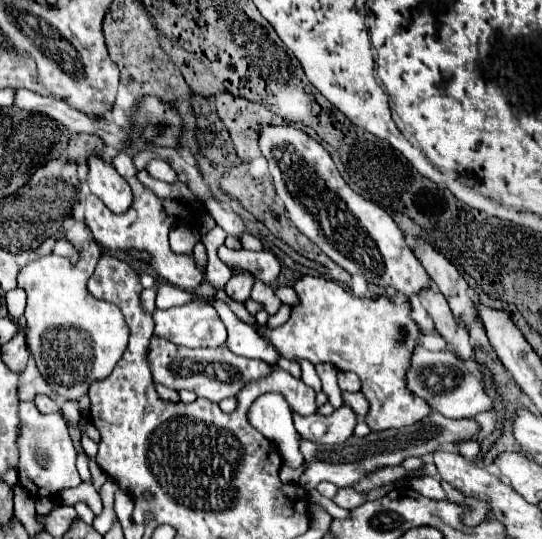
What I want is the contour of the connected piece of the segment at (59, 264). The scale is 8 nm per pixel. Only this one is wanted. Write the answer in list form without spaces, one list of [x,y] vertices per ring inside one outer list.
[[[73,216],[63,218],[60,224],[66,224],[64,233],[72,233],[72,240],[76,240],[74,244],[80,248],[82,252],[82,260],[80,264],[72,266],[68,262],[68,258],[60,258],[60,256],[44,256],[40,260],[28,262],[20,274],[18,274],[18,286],[26,290],[28,294],[28,306],[24,312],[24,318],[28,322],[28,346],[30,352],[36,358],[36,366],[42,372],[42,376],[48,380],[48,384],[56,390],[56,394],[64,400],[78,400],[82,394],[88,392],[88,386],[92,380],[100,380],[106,378],[116,362],[120,360],[124,348],[126,348],[126,324],[124,318],[120,314],[120,310],[116,306],[112,306],[110,302],[100,302],[96,298],[92,298],[92,294],[86,290],[86,282],[92,276],[92,272],[96,268],[98,258],[100,258],[100,248],[94,242],[94,238],[90,236],[84,220],[77,221]]]

